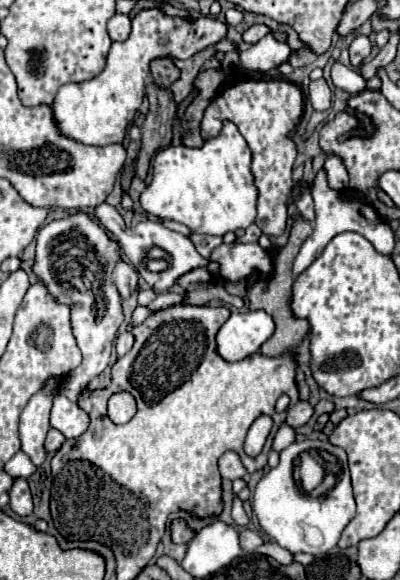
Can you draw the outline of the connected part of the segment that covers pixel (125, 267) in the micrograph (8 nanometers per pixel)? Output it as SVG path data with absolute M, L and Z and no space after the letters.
M120 261L116 265L116 271L114 271L114 283L116 283L122 297L130 297L138 287L138 275L136 275L134 267Z

